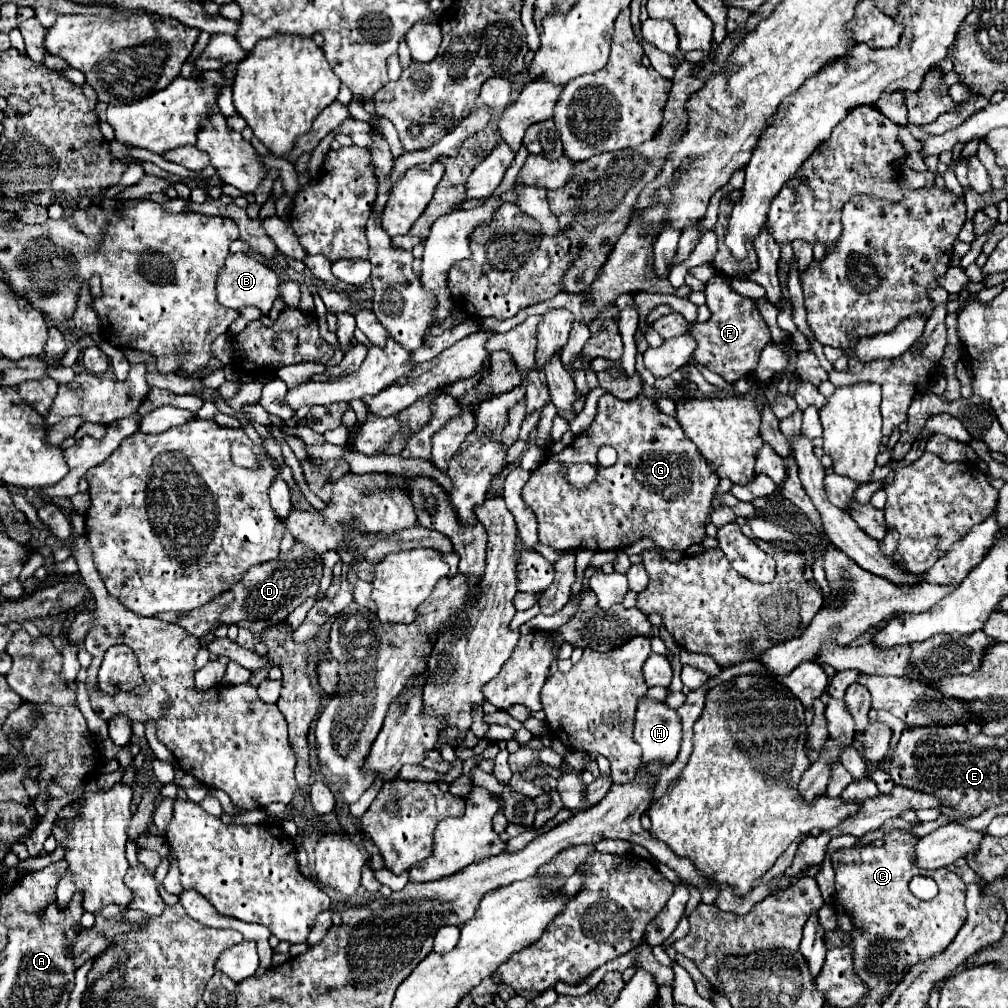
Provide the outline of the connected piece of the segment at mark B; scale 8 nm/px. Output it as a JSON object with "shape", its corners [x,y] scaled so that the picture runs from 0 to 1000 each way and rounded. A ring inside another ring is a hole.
{"shape":[[[228,252],[222,266],[214,278],[214,296],[224,306],[240,306],[240,304],[256,304],[260,312],[266,312],[272,298],[276,294],[276,274],[266,264],[252,258],[248,252]]]}

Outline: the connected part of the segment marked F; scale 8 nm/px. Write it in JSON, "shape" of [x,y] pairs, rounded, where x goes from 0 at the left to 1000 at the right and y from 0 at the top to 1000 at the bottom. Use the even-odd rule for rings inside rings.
{"shape":[[[708,272],[700,280],[700,298],[702,298],[700,300],[702,306],[706,308],[706,315],[702,319],[687,321],[683,327],[690,337],[688,357],[700,363],[702,367],[714,371],[720,379],[730,379],[734,375],[746,373],[752,363],[754,349],[766,339],[764,327],[758,315],[754,313],[750,300],[730,292],[724,286],[722,276],[714,272]]]}

